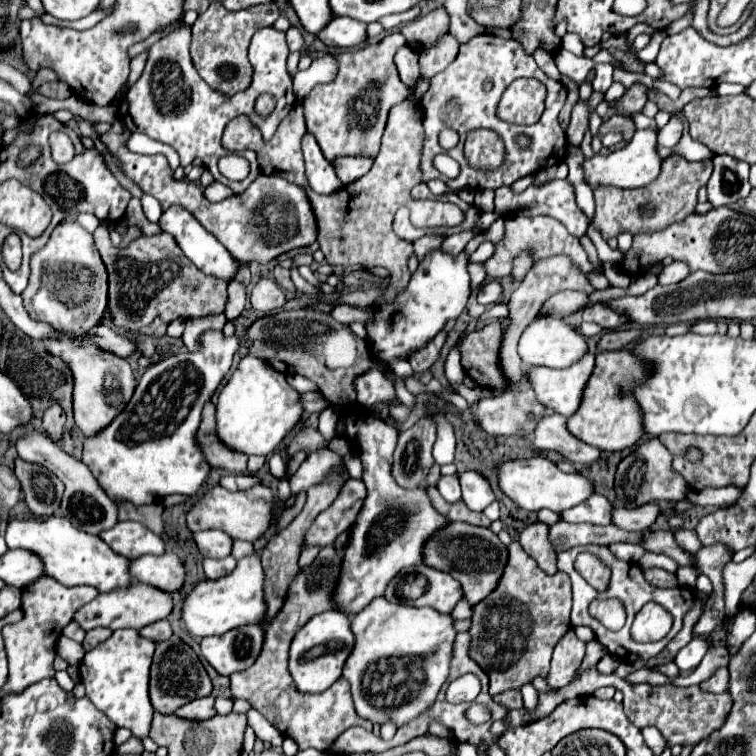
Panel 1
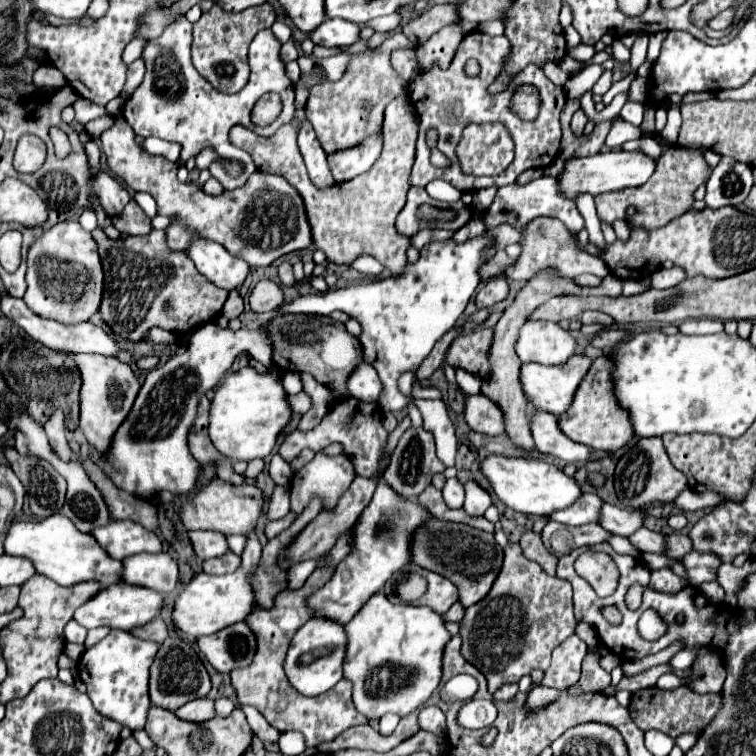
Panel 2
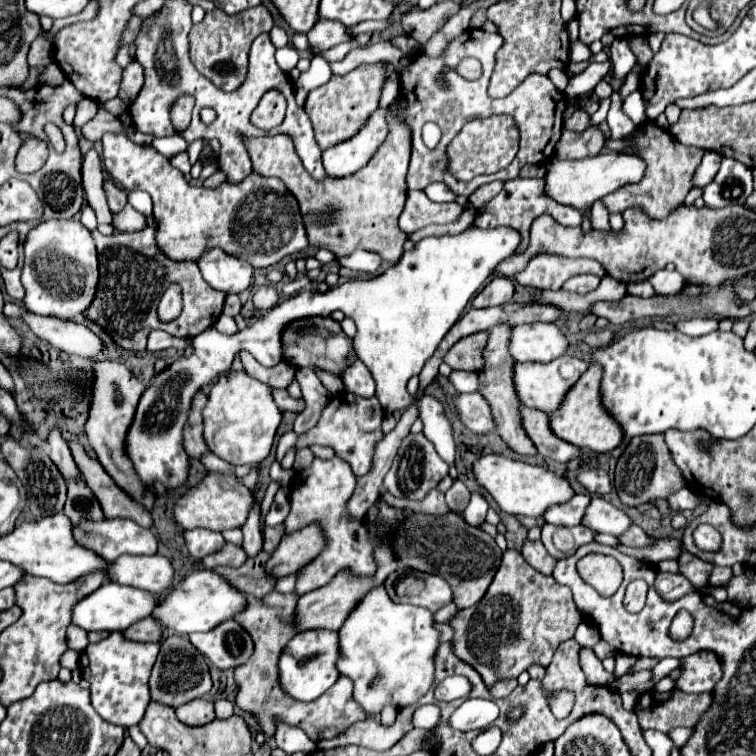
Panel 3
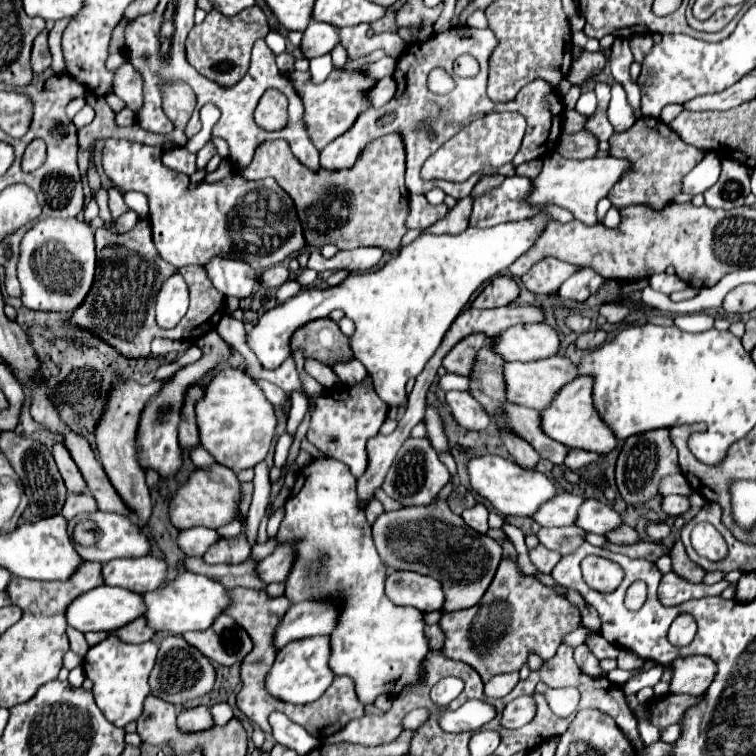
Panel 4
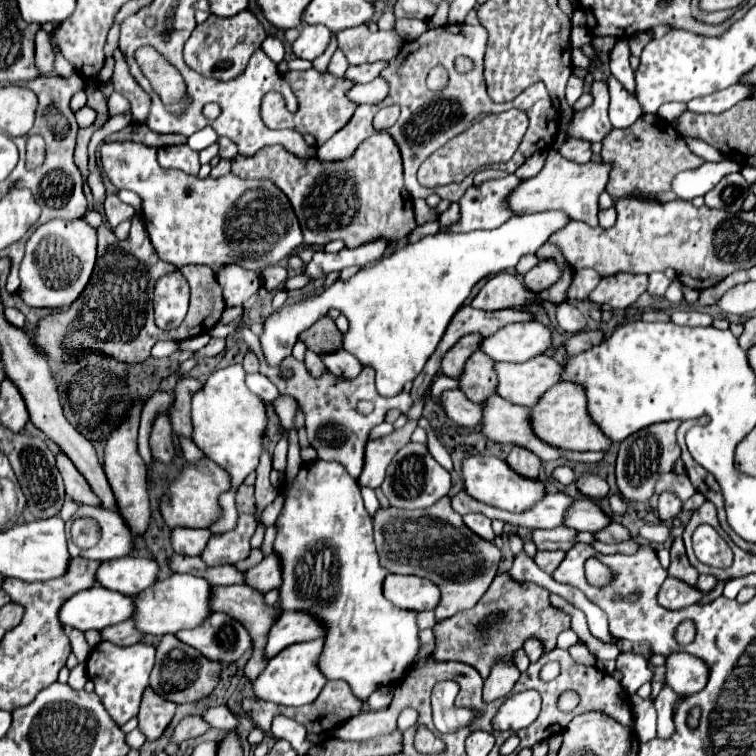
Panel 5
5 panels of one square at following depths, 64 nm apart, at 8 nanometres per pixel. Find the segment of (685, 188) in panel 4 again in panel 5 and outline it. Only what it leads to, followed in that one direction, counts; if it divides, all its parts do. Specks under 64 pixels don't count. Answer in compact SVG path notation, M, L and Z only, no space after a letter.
M734 160L704 162L700 168L676 174L672 180L672 192L680 200L694 200L696 196L704 196L706 192L710 192L724 176L740 170L742 166Z

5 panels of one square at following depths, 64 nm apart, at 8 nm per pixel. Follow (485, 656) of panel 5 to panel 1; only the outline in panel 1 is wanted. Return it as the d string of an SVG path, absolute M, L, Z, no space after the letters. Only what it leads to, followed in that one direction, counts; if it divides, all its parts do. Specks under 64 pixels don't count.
M514 540L508 546L508 564L504 568L504 574L502 574L498 586L480 604L472 606L472 624L468 628L468 634L470 634L468 654L488 674L490 696L504 692L504 690L510 690L510 688L520 690L522 684L532 682L536 676L546 678L554 646L572 628L570 610L572 610L570 578L564 572L558 572L554 576L544 574L538 568L538 564L530 556L526 556L526 552L518 544L518 540Z

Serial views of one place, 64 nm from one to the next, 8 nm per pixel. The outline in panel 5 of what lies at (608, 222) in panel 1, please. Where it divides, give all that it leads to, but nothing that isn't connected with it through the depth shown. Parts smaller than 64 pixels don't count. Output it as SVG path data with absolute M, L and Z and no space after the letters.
M644 114L628 128L614 128L602 140L600 158L608 158L612 164L610 180L606 190L612 198L634 196L636 192L658 194L662 190L670 190L670 180L684 170L698 168L704 164L704 158L690 152L682 136L660 116Z

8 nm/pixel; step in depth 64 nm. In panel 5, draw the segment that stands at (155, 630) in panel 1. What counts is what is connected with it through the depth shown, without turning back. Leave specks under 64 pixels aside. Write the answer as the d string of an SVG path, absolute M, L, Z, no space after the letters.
M124 620L120 624L102 628L100 636L102 636L102 640L118 644L118 646L132 646L132 644L136 644L136 642L142 640L142 632L134 632L132 620Z

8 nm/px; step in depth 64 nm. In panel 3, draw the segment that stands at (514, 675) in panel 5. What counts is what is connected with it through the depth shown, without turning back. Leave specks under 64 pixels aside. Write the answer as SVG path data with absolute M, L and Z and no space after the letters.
M506 678L506 680L498 680L494 686L490 686L490 694L492 698L506 698L514 688L518 686L516 678Z

